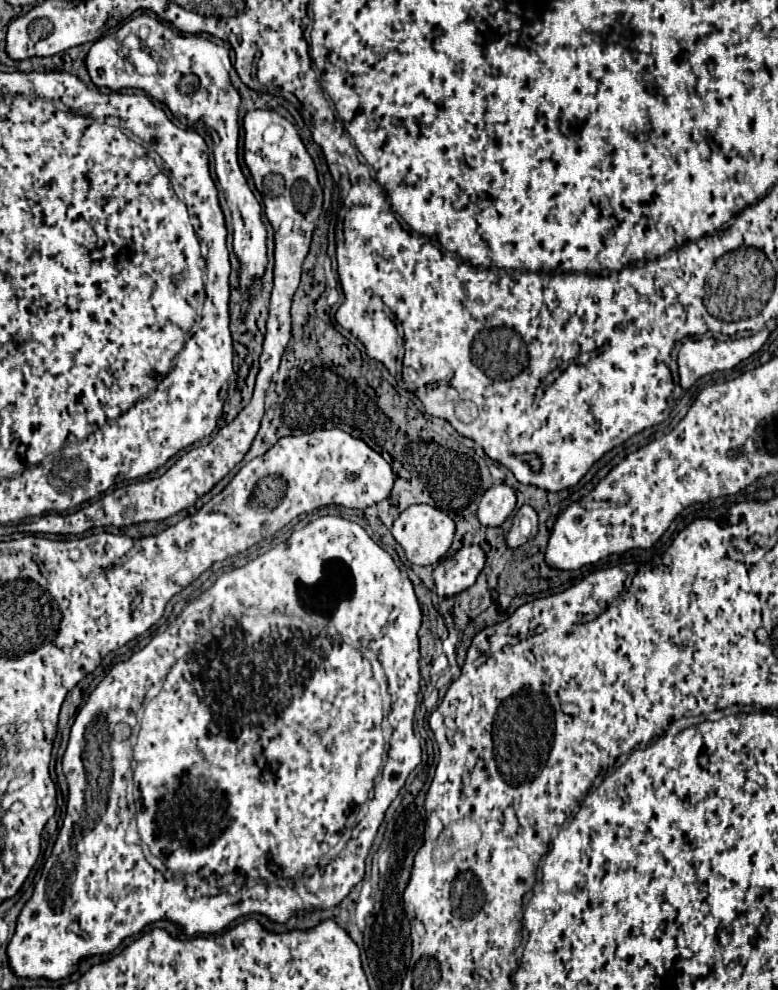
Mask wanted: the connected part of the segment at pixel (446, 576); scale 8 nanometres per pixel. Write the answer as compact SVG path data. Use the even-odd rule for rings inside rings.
M468 545L452 557L442 559L434 569L436 593L440 597L454 597L472 587L486 563L486 551L480 545Z

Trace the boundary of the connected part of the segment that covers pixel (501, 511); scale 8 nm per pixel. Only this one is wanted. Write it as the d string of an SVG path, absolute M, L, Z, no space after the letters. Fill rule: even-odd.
M496 485L482 495L478 519L486 527L500 527L516 507L516 493L508 485Z

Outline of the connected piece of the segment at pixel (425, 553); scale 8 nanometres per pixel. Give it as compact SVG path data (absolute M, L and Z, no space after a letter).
M412 505L392 525L392 535L394 539L402 545L406 559L414 565L434 565L438 563L446 551L452 545L454 539L454 521L444 515L442 511L430 507L430 505Z

